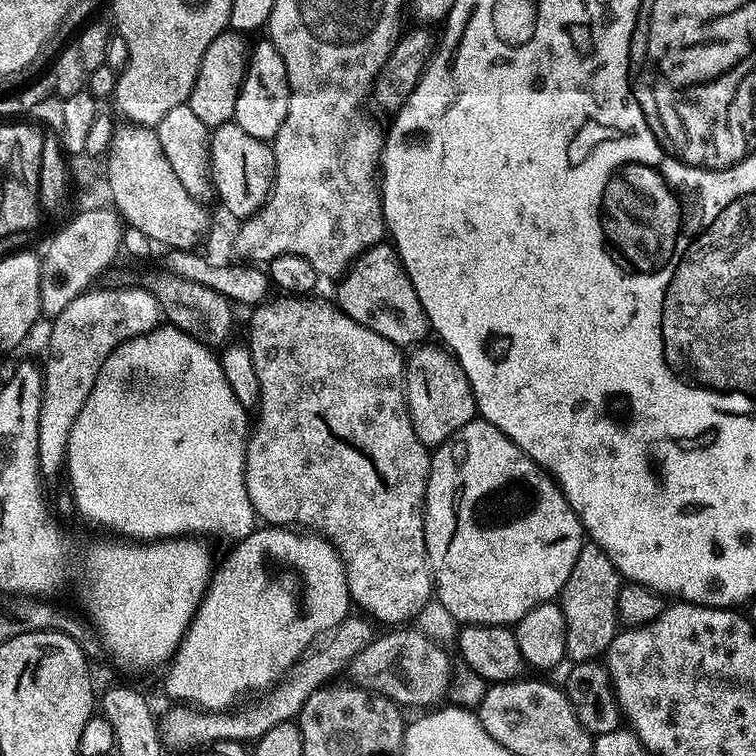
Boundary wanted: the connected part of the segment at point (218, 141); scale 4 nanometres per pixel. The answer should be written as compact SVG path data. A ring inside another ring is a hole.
M229 122L211 129L210 158L212 159L212 186L219 203L239 218L253 216L268 201L272 181L276 178L276 163L271 143L246 134L242 126Z

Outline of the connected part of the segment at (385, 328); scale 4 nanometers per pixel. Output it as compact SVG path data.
M381 242L364 251L352 263L352 267L339 277L337 284L340 285L337 286L334 297L336 307L354 318L354 322L374 330L374 334L382 334L382 338L398 346L419 345L427 337L424 335L429 335L426 310L422 310L422 302L418 302L414 282L410 282L400 255L391 243Z

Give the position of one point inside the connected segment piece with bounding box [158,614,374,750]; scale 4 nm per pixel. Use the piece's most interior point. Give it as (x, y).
(184, 726)

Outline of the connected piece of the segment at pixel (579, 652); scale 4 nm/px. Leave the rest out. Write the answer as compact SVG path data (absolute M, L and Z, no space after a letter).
M584 543L574 562L574 570L570 570L570 578L566 578L566 586L558 597L560 609L566 618L566 656L572 664L587 664L607 653L610 642L618 631L616 603L621 583L620 571L614 566L614 562L610 562L608 555L596 544Z

